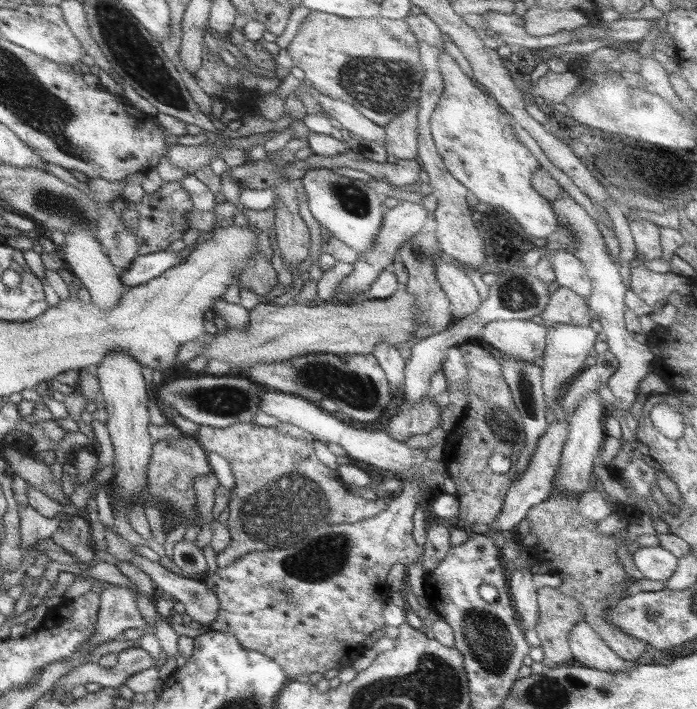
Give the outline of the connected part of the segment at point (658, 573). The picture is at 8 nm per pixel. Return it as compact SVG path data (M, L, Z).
M647 546L647 548L637 548L633 554L633 564L635 568L643 574L647 580L669 580L671 574L677 568L677 556L667 552L665 548L659 546Z

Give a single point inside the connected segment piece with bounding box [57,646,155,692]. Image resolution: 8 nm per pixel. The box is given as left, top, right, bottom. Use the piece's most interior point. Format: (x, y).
(135, 660)

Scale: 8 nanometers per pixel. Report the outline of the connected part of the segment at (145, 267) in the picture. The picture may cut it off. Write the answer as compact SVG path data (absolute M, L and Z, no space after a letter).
M161 250L161 252L151 252L145 256L137 256L131 266L127 268L125 274L121 274L121 282L127 288L135 288L139 284L145 284L157 276L161 276L165 270L175 268L181 264L185 258L179 258L177 252L171 250Z

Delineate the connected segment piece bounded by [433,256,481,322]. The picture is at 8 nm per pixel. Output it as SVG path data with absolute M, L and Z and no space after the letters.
M445 256L433 258L433 272L435 280L441 284L441 290L445 292L449 306L453 308L453 320L457 322L471 316L481 300L477 296L479 292L471 282L471 278L455 262L447 264L443 260Z

